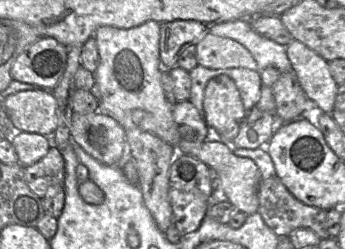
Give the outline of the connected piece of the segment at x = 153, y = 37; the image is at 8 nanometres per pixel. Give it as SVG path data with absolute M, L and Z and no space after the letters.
M149 20L141 25L135 26L133 28L117 28L114 26L100 26L99 28L96 29L94 36L97 44L97 50L99 53L99 65L97 69L95 70L94 78L95 78L95 84L93 88L90 90L92 94L98 99L99 101L99 106L98 106L98 111L97 112L102 112L105 114L108 114L109 116L113 117L115 120L120 122L123 119L123 116L127 111L133 111L134 109L142 109L146 111L146 114L140 121L140 123L137 125L139 126L142 130L151 132L161 138L163 141L166 143L174 146L177 150L177 146L180 146L180 135L177 129L177 126L174 122L173 115L172 115L172 106L165 98L161 83L160 83L160 77L161 77L161 70L163 69L162 63L160 60L160 54L159 54L159 40L160 40L160 23L154 20Z

